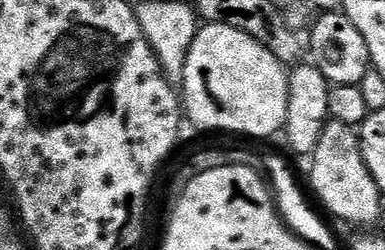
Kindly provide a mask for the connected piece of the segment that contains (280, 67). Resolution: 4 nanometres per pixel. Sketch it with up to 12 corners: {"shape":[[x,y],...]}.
{"shape":[[204,23],[182,113],[212,133],[272,137],[289,70],[258,39]]}

